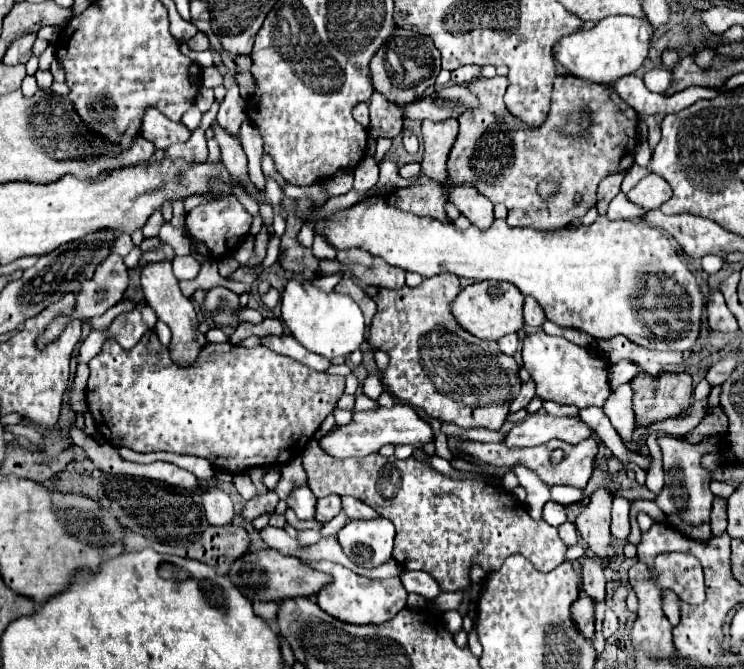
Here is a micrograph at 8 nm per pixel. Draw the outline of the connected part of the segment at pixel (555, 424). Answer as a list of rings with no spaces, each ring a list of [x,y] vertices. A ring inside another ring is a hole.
[[[534,413],[526,421],[512,427],[504,445],[508,447],[536,447],[544,445],[550,439],[560,439],[566,443],[580,443],[592,435],[578,415],[576,417],[554,417],[548,413]]]

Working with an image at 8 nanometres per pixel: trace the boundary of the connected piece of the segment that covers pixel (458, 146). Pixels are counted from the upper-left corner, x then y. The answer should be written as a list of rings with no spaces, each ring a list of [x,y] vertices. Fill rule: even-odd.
[[[556,76],[552,91],[552,107],[548,121],[540,129],[530,129],[524,127],[524,123],[518,123],[516,117],[508,115],[506,105],[502,101],[506,89],[508,89],[508,79],[506,77],[478,77],[474,83],[468,85],[472,93],[478,97],[480,107],[474,111],[468,111],[460,115],[460,133],[458,139],[450,151],[448,159],[448,175],[450,181],[454,183],[470,183],[474,185],[482,195],[486,195],[492,203],[504,203],[508,207],[508,225],[510,227],[530,227],[530,229],[540,229],[540,231],[554,231],[566,227],[572,219],[584,217],[590,207],[596,205],[596,189],[598,183],[614,173],[622,173],[632,167],[634,163],[634,149],[638,143],[638,113],[624,101],[612,87],[588,83],[578,77]],[[590,115],[590,127],[582,129],[580,127],[580,117]],[[566,117],[572,117],[570,127],[564,127]],[[544,179],[554,179],[560,183],[560,191],[552,201],[542,201],[540,195],[536,193],[536,187]],[[574,195],[582,195],[582,203],[574,203]]]

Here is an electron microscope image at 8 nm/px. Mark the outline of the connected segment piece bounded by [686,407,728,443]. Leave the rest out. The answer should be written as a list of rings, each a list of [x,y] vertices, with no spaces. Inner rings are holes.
[[[720,407],[708,409],[704,421],[700,421],[700,425],[686,435],[686,441],[688,441],[688,443],[700,443],[702,439],[706,439],[706,437],[710,437],[710,435],[712,435],[712,437],[724,435],[726,429],[728,429],[728,419],[726,419],[724,411],[722,411]]]

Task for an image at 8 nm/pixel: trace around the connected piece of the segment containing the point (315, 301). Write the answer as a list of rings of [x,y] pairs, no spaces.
[[[290,279],[282,293],[282,321],[290,329],[292,337],[300,341],[312,353],[318,353],[326,359],[348,355],[364,343],[364,315],[356,301],[348,295],[340,295],[336,291],[322,291],[320,287],[312,285],[312,281]]]

